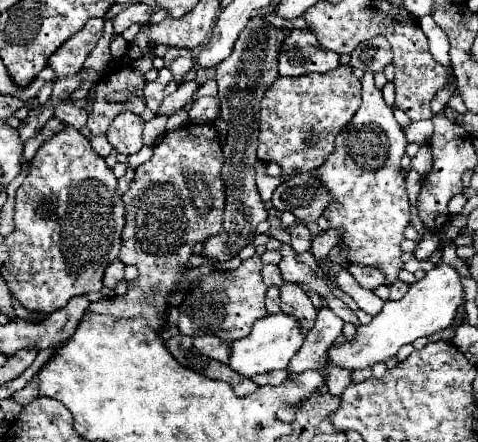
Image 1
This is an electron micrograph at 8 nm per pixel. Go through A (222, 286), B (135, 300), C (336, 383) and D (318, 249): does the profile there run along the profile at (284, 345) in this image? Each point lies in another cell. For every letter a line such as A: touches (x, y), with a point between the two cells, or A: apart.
A: touches (250, 329)
B: apart
C: apart
D: apart

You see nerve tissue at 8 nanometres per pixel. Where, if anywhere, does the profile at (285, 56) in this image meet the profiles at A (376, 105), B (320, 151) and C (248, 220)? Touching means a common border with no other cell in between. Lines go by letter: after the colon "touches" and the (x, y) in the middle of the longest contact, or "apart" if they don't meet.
A: apart
B: touches (308, 74)
C: touches (278, 54)

